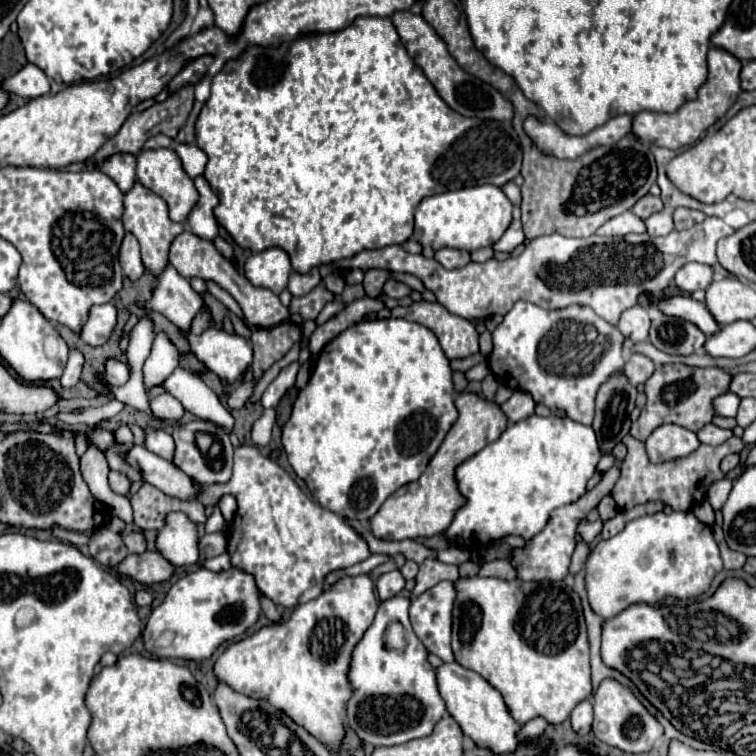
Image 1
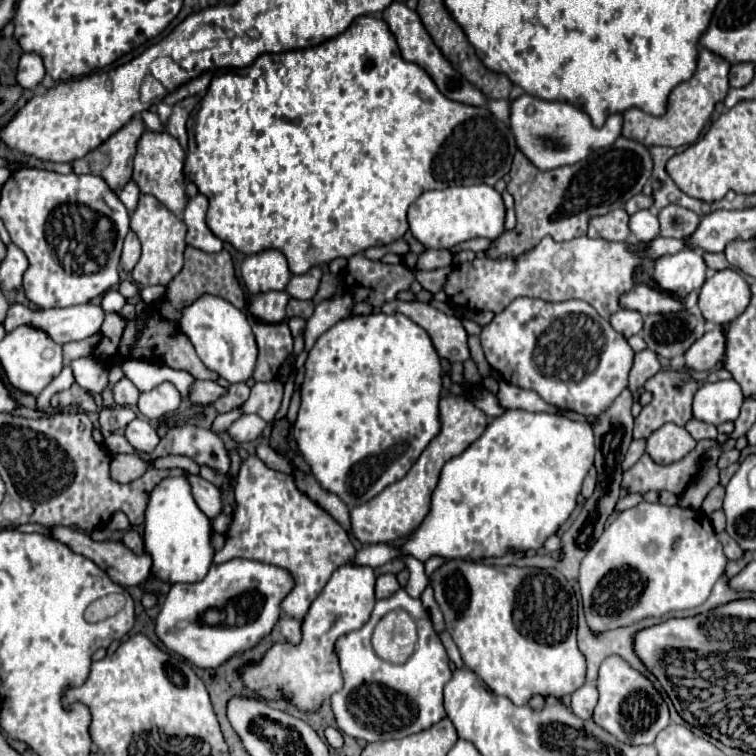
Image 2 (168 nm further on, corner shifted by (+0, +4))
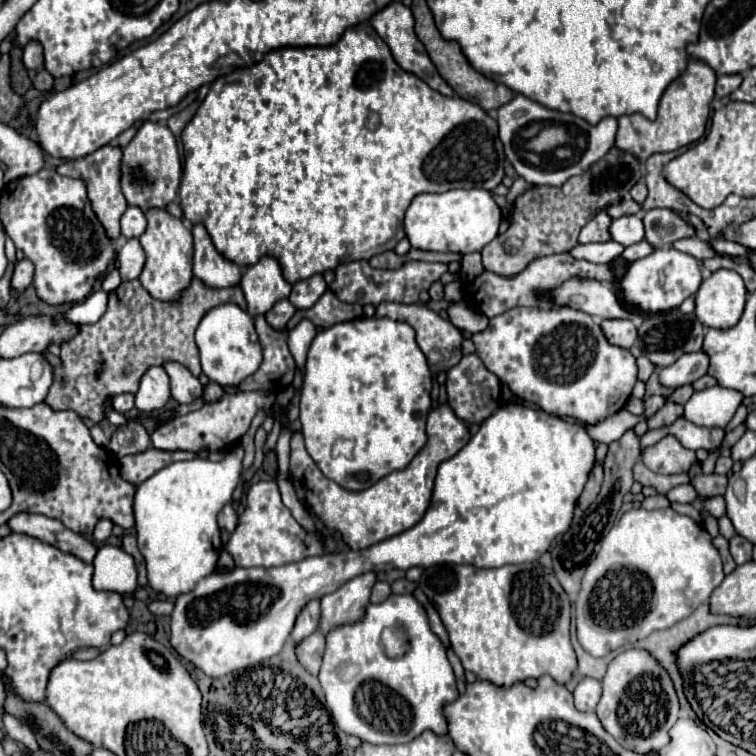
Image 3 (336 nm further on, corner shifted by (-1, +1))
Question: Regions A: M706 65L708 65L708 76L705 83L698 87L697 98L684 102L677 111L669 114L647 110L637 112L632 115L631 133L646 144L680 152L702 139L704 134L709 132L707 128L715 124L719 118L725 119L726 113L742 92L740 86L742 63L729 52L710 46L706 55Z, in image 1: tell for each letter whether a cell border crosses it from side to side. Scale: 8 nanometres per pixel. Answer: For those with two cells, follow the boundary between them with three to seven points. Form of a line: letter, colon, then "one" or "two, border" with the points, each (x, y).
A: one

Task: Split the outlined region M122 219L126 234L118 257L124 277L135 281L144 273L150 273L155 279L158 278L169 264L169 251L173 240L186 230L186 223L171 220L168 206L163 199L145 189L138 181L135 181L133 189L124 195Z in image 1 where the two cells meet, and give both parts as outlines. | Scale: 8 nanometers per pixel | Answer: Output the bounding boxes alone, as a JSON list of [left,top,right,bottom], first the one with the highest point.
[[123,181,186,279],[118,232,146,280]]

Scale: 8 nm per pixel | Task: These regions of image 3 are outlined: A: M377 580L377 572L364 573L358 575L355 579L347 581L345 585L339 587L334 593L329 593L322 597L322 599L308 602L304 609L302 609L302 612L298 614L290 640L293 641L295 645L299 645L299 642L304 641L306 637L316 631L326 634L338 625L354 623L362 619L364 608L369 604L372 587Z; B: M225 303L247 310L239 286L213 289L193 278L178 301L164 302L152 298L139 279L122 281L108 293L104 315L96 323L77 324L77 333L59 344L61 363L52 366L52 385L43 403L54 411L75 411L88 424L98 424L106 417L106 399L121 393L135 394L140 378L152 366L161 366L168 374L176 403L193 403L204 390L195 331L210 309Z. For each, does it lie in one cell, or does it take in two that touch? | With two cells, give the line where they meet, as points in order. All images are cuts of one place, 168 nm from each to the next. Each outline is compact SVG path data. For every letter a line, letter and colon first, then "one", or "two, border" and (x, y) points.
A: two, border (319, 600), (320, 615), (319, 630)
B: two, border (161, 366), (167, 360), (175, 360), (183, 364), (199, 378)

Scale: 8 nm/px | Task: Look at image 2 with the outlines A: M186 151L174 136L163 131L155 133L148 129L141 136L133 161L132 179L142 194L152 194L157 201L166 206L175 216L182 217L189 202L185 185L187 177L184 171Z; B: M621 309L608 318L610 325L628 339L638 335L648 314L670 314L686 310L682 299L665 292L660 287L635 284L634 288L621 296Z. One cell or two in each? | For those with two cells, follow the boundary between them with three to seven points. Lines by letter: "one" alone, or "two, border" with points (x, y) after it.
A: one
B: two, border (621, 308), (635, 309), (644, 316)

